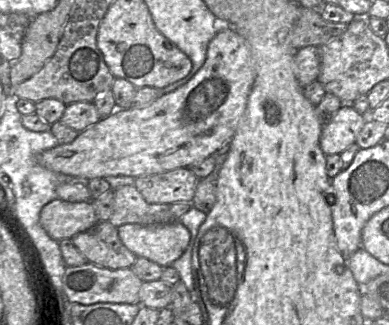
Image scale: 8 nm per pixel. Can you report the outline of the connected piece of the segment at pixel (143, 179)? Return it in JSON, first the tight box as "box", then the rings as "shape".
{"box":[134,167,198,204],"shape":[[[182,167],[137,177],[134,185],[150,204],[192,203],[198,181],[190,168]]]}

